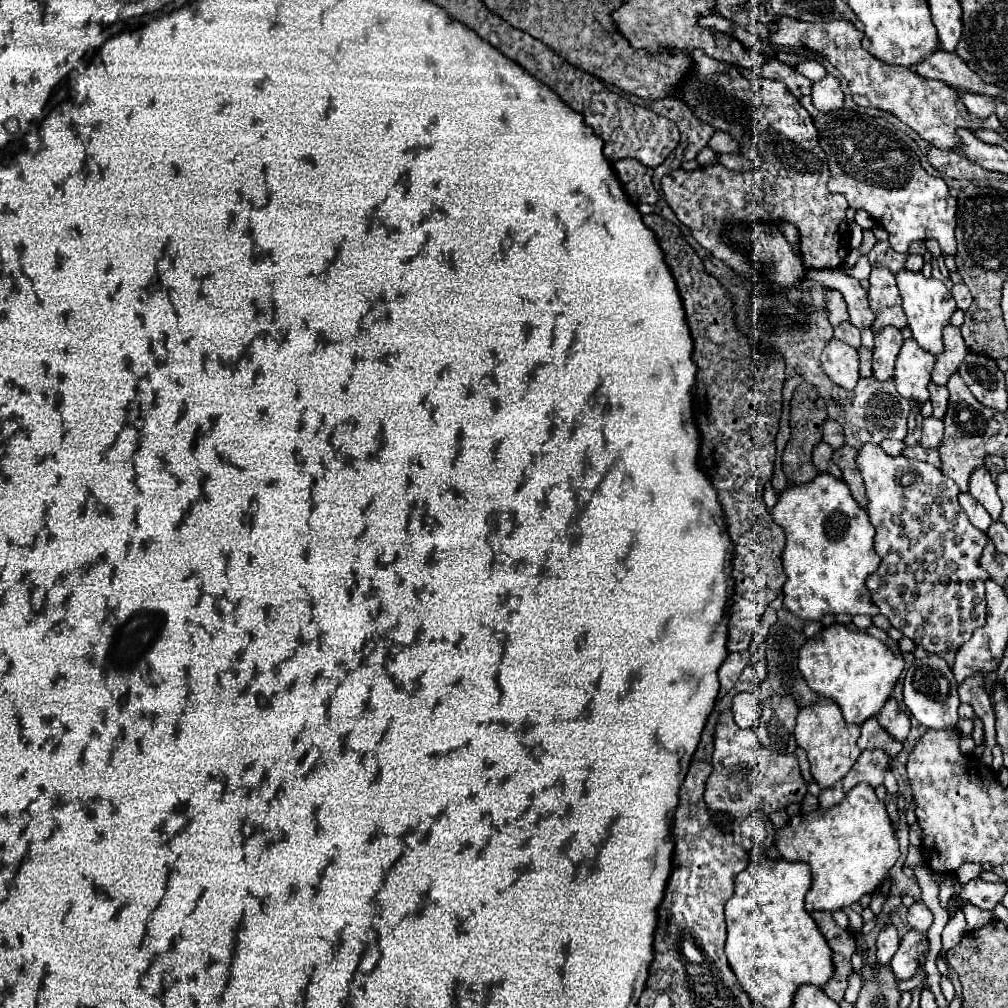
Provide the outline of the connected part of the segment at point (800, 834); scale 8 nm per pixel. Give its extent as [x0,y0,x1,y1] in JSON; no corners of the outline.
[775,784,899,912]

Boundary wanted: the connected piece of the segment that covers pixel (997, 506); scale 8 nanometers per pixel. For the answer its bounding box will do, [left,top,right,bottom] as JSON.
[969,468,1003,522]

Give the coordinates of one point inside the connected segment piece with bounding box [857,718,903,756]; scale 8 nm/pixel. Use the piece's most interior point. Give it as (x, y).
(872, 735)

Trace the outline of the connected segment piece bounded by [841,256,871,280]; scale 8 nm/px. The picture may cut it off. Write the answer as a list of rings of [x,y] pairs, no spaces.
[[[867,256],[859,258],[859,262],[857,262],[855,266],[845,266],[845,264],[843,264],[841,268],[843,268],[843,272],[845,272],[847,276],[857,278],[857,280],[861,280],[861,278],[869,278],[869,274],[871,274],[871,264],[869,264]]]

